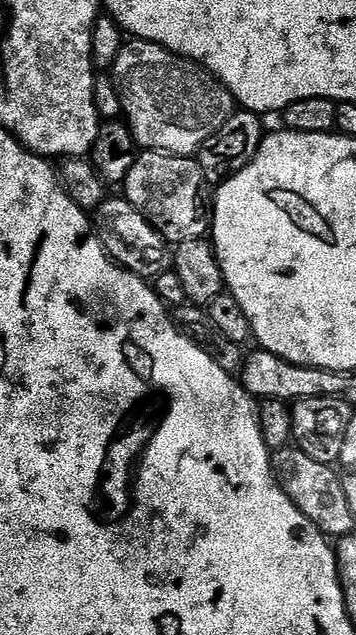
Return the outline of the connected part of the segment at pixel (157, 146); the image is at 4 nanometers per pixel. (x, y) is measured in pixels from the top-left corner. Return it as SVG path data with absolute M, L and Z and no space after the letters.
M128 40L117 55L113 77L122 97L126 124L147 151L176 153L182 157L198 154L198 149L206 141L208 144L237 112L235 96L202 65L170 53L152 41Z

